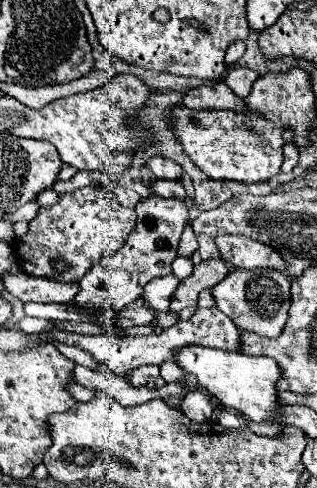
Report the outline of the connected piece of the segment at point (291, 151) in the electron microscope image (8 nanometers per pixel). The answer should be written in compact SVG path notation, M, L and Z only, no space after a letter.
M285 132L285 160L283 160L283 166L281 166L281 170L283 172L293 172L293 168L297 166L297 162L299 162L299 152L297 152L297 148L295 148L295 144L291 142L291 134L289 132Z

